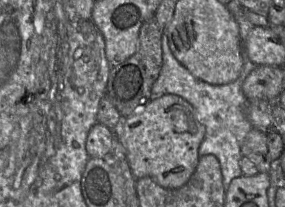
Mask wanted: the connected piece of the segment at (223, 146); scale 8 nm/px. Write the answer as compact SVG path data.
M166 30L162 34L163 64L158 79L152 86L152 97L160 97L165 94L173 94L185 99L196 111L199 121L205 127L205 136L199 147L199 156L214 155L221 167L223 185L225 190L230 182L243 175L240 167L242 158L241 146L252 125L246 116L248 99L242 91L242 84L256 65L251 62L245 47L241 47L243 68L239 77L231 83L224 85L212 85L195 78L179 61L174 57Z

